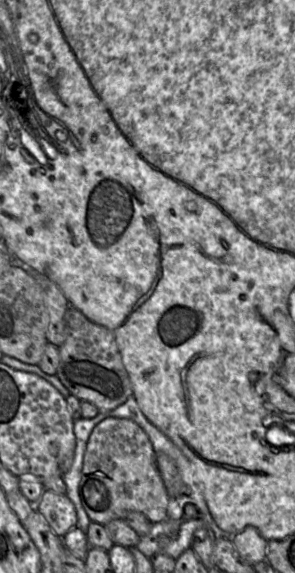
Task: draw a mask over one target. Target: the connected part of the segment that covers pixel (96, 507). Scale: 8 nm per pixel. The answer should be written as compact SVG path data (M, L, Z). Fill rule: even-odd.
M108 417L93 428L83 458L79 495L92 522L105 525L132 511L144 514L152 523L166 519L169 496L156 465L156 453L148 435L133 420Z

